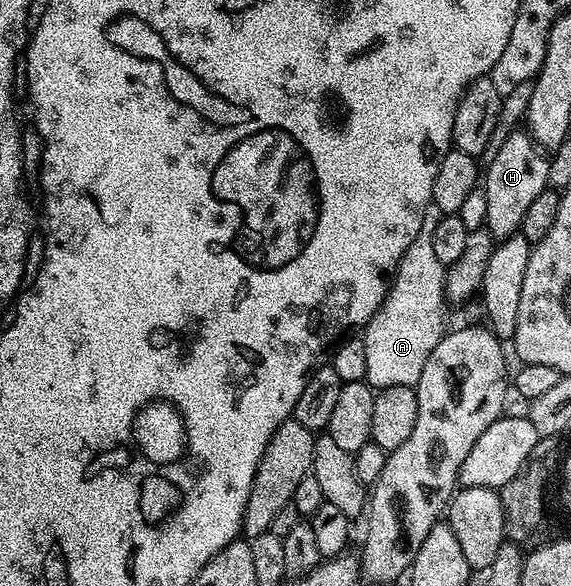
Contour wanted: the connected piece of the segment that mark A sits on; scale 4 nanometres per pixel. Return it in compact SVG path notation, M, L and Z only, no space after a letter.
M426 218L418 238L406 250L391 277L388 292L382 306L362 329L366 350L366 374L364 380L373 389L386 386L415 386L422 378L422 366L430 358L430 350L438 346L446 331L444 325L444 274L445 265L440 264L431 246L431 234L436 220Z

